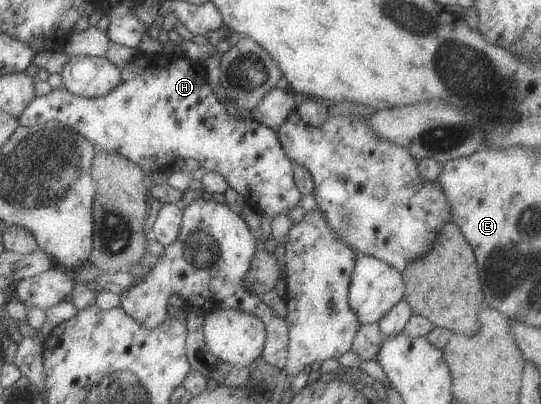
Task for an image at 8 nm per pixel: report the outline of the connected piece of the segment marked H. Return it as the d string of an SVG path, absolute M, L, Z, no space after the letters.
M165 51L161 57L152 57L151 55L139 52L138 56L123 70L122 78L123 81L121 84L119 84L115 90L105 97L81 97L68 92L64 87L61 89L55 89L46 96L37 97L36 100L33 100L32 104L29 104L29 107L25 110L25 113L18 118L20 126L31 127L43 125L49 123L50 121L61 122L62 124L75 128L90 142L93 142L95 148L97 149L96 153L104 151L107 153L116 153L125 156L126 158L133 160L136 164L139 164L141 169L145 170L145 172L153 172L155 170L161 171L161 169L169 166L169 164L172 164L174 160L177 161L179 158L185 158L186 160L189 160L190 158L194 159L199 162L200 167L207 169L207 171L219 173L225 177L228 185L245 197L250 206L256 208L261 213L267 214L271 218L281 213L287 215L293 206L299 205L303 194L300 192L300 188L296 184L296 177L294 176L294 161L286 153L278 132L267 127L265 124L260 124L259 122L254 121L251 118L241 119L237 115L229 114L229 112L227 112L227 106L225 106L225 104L217 98L215 90L211 88L211 84L209 83L213 79L208 75L208 71L206 71L204 64L193 62L188 58L183 58L183 56L175 56L174 53L169 51Z

